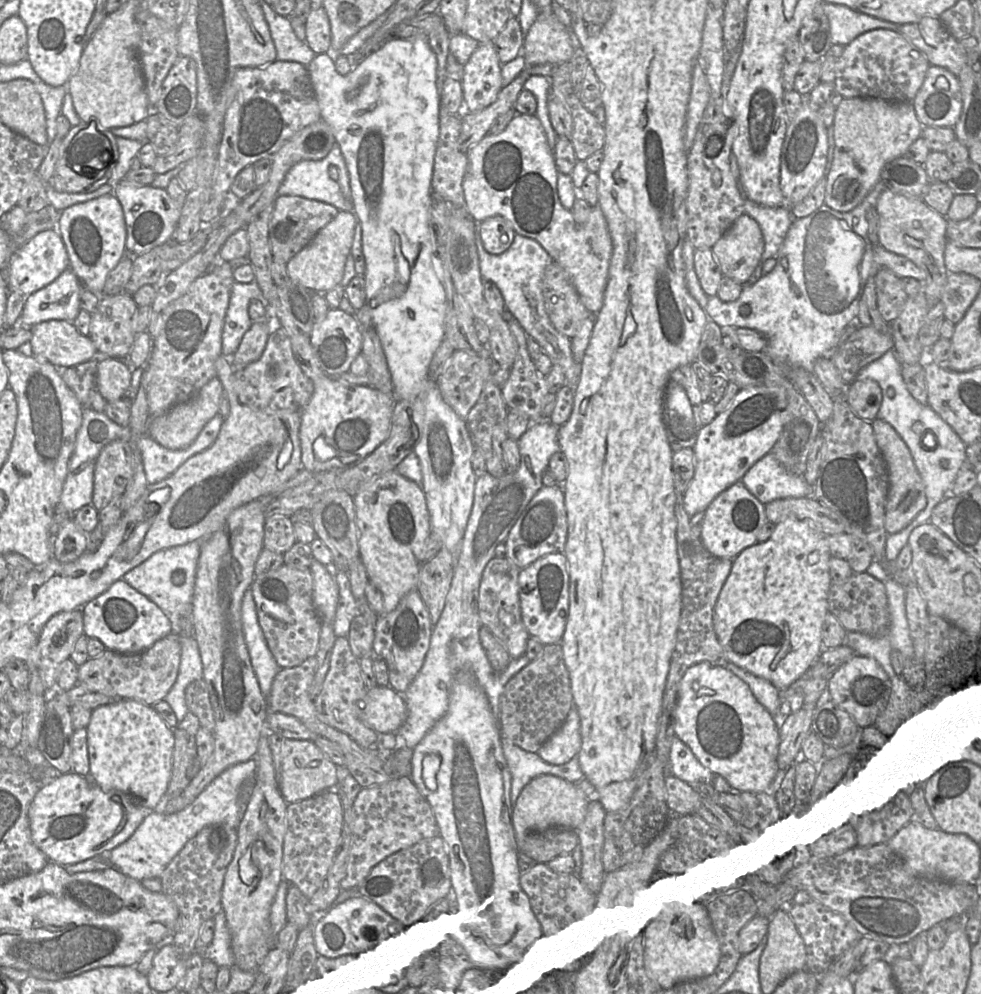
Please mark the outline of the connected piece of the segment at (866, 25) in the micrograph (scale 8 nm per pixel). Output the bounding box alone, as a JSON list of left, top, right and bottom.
[823,3,901,46]

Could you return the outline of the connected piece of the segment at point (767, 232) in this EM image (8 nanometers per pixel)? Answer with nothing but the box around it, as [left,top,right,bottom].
[736,181,794,287]

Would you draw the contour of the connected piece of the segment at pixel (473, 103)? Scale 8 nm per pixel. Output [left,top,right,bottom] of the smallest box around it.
[462,42,503,112]

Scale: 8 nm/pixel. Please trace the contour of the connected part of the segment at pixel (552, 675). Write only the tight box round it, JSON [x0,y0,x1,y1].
[499,645,574,753]

